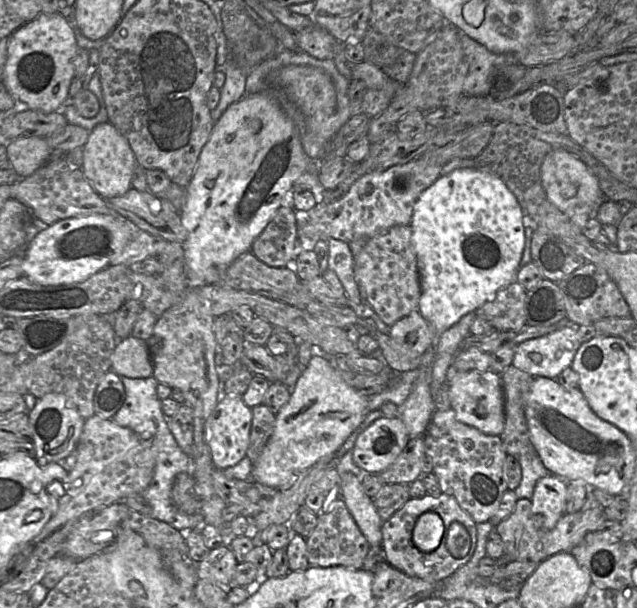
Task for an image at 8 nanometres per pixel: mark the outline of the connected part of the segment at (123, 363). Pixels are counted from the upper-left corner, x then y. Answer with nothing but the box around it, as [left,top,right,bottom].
[111,336,153,379]

